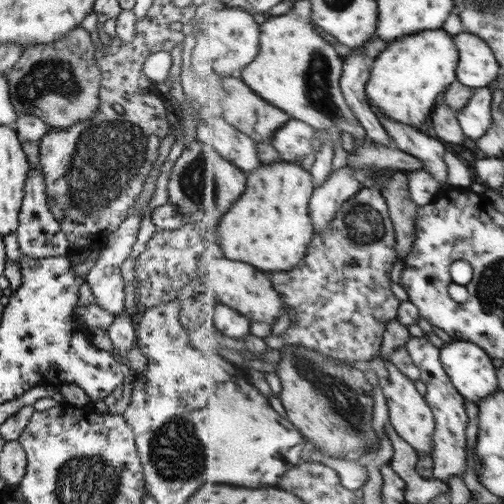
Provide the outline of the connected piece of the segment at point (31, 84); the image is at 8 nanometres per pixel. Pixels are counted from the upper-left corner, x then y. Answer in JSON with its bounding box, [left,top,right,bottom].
[6,26,101,129]

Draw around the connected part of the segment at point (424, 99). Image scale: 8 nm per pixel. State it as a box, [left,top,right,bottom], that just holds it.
[367,29,461,136]

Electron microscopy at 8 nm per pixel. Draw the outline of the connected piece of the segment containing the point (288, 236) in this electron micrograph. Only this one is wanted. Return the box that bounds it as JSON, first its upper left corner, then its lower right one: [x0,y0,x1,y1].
[218,161,317,274]

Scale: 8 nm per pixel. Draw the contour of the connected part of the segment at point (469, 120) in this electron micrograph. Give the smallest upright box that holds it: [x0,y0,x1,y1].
[457,88,495,138]

